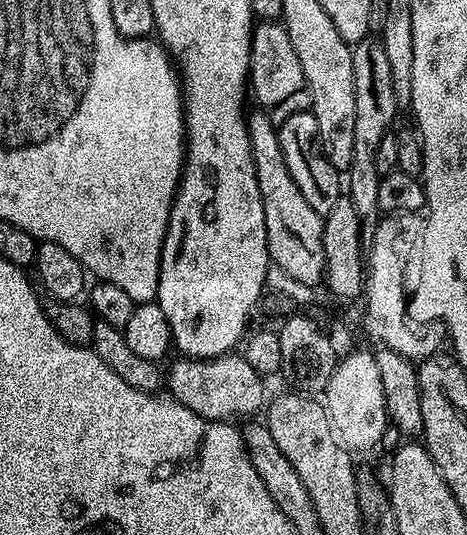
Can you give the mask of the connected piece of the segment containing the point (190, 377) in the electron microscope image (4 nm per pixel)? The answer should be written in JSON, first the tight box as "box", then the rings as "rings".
{"box":[165,352,265,421],"rings":[[[236,352],[216,358],[177,357],[166,370],[165,383],[169,395],[196,415],[212,421],[225,421],[232,416],[246,418],[265,405],[263,379],[247,360]]]}

